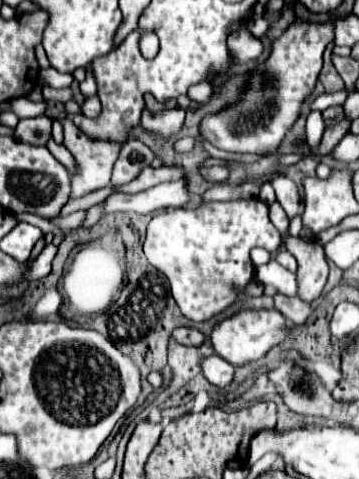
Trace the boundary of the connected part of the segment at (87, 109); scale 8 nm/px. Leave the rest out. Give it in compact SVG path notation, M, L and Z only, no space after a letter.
M90 97L84 101L82 105L82 113L88 117L88 119L98 119L100 117L100 111L102 111L102 105L98 101L98 97Z

